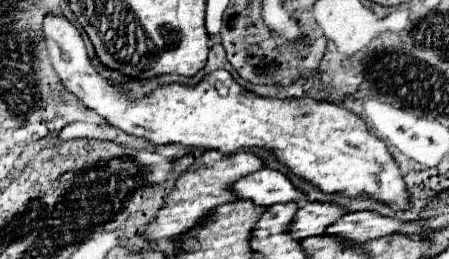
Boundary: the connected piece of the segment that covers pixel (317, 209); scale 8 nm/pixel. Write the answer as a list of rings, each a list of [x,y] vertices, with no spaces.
[[[321,202],[299,204],[299,210],[291,222],[291,236],[299,242],[305,240],[307,236],[321,236],[323,230],[341,216],[343,210],[337,204],[321,204]]]

